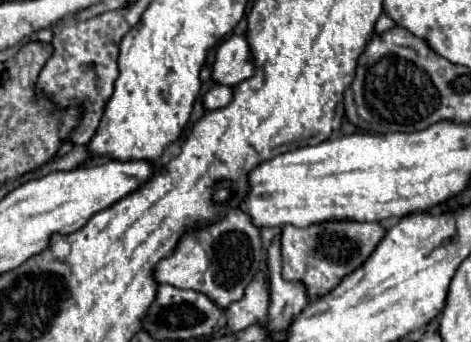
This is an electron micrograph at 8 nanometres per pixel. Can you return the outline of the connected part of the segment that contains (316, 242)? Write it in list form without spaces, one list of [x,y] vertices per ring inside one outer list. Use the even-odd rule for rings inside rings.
[[[330,220],[312,224],[306,228],[284,226],[282,228],[282,278],[286,282],[300,282],[306,288],[310,300],[334,290],[344,276],[358,270],[374,252],[386,228],[380,222],[356,222],[356,220]]]

